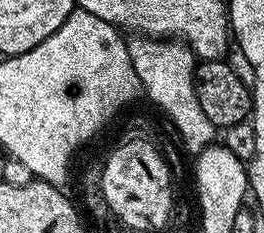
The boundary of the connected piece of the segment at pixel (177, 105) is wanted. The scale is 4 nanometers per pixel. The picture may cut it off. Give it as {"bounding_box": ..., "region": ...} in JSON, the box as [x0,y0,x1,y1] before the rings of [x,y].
{"bounding_box":[127,37,218,153],"region":[[[132,37],[127,40],[130,61],[143,94],[172,122],[174,130],[180,134],[184,147],[191,153],[213,146],[218,139],[218,129],[206,117],[198,93],[194,93],[194,71],[198,62],[187,43],[175,39],[154,39],[151,37]]]}

